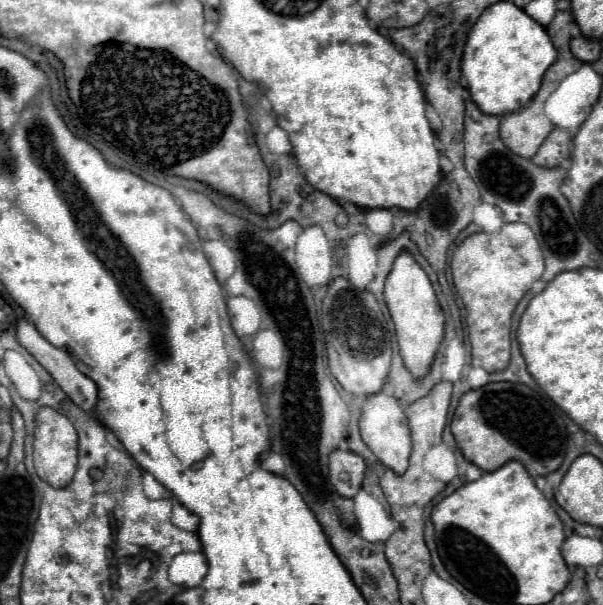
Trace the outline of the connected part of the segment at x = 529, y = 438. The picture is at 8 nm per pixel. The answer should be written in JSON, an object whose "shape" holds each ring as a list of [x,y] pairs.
{"shape":[[[493,382],[479,390],[471,390],[463,394],[457,406],[457,412],[453,416],[453,422],[451,422],[451,432],[465,460],[473,462],[481,470],[491,472],[491,470],[501,468],[509,460],[519,460],[527,468],[527,472],[535,478],[535,476],[545,476],[561,466],[563,456],[565,456],[565,446],[567,446],[567,436],[563,436],[563,426],[565,422],[563,422],[561,410],[549,396],[535,392],[533,388],[525,384]]]}

